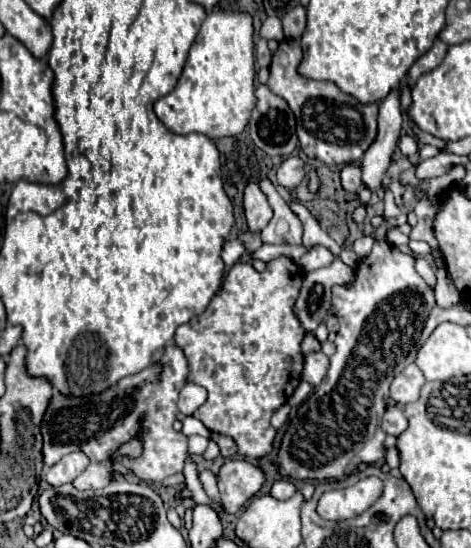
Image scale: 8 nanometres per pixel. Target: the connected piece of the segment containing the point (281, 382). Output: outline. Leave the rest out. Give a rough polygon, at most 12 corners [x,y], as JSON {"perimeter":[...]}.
{"perimeter":[[230,267],[174,333],[194,417],[252,461],[300,383],[302,269]]}

